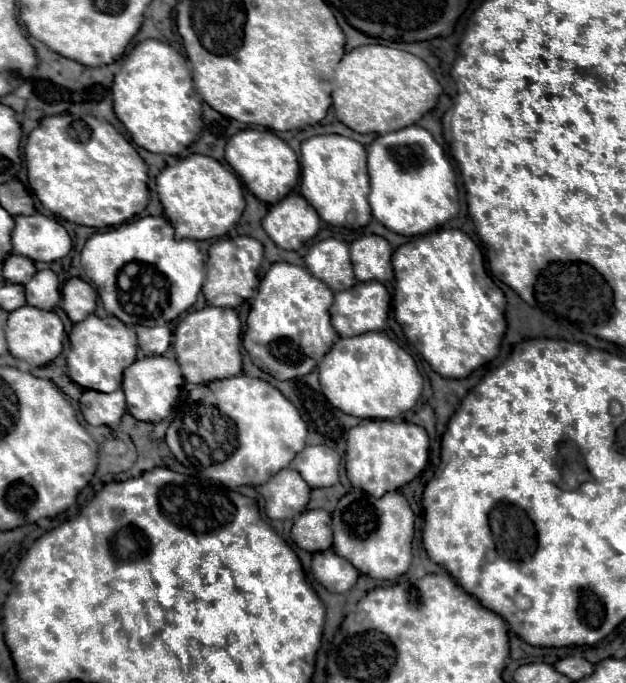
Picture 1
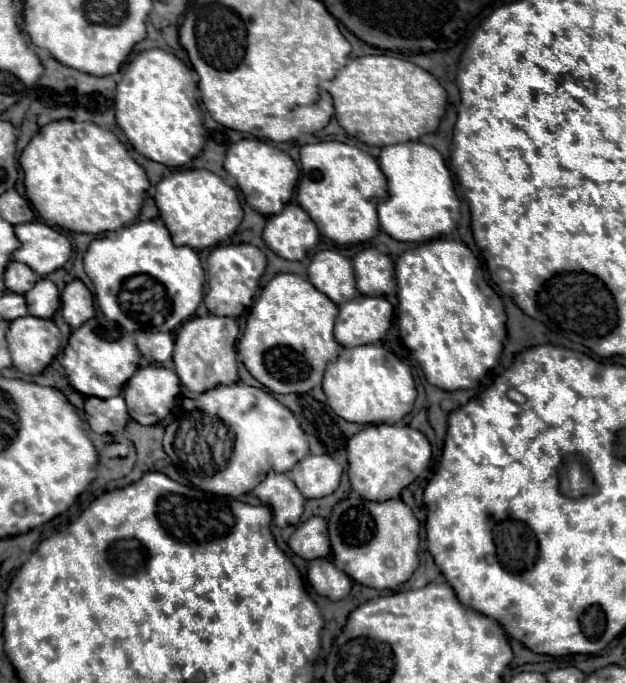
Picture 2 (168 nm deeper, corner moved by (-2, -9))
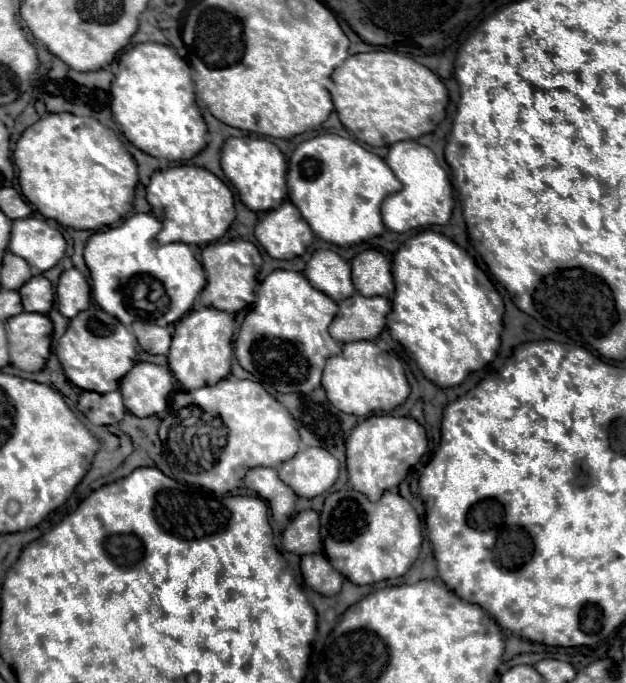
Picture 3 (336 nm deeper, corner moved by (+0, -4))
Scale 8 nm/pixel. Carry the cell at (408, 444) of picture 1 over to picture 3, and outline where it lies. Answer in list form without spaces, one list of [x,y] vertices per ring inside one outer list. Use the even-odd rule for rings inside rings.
[[[371,416],[357,424],[347,438],[347,472],[351,488],[369,500],[379,500],[385,490],[397,488],[421,456],[427,452],[425,428],[413,418]]]

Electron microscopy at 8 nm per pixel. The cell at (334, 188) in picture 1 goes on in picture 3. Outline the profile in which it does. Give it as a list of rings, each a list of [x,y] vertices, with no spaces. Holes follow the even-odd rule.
[[[321,134],[301,142],[295,148],[293,156],[289,158],[287,186],[289,186],[291,202],[297,204],[297,208],[301,210],[313,232],[325,242],[331,242],[335,246],[349,246],[379,236],[383,232],[383,222],[379,212],[381,202],[385,196],[401,190],[401,182],[393,176],[391,168],[385,164],[383,158],[375,156],[373,152],[367,152],[355,140],[337,134]]]

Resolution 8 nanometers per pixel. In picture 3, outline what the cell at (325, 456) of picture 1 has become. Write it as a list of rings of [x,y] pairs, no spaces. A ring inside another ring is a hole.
[[[305,448],[277,470],[297,496],[315,498],[327,492],[339,476],[339,460],[325,448]]]

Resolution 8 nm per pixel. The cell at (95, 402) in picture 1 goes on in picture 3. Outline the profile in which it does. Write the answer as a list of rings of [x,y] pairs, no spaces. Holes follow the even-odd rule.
[[[81,392],[79,412],[87,416],[91,424],[97,426],[111,426],[119,424],[125,416],[125,406],[123,406],[123,396],[121,392],[107,392],[107,394],[97,394],[97,392]]]

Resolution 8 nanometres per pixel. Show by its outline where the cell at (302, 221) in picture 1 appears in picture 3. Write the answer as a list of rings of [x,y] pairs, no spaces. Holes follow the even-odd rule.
[[[289,200],[261,216],[255,226],[255,236],[267,254],[279,260],[301,256],[313,242],[309,224],[305,224],[305,218],[297,212],[297,206]]]

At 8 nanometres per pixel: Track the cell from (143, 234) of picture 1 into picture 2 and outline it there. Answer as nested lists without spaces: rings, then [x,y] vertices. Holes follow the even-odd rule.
[[[139,221],[123,227],[121,231],[108,232],[105,237],[91,241],[83,263],[85,263],[85,273],[93,281],[99,309],[105,313],[107,319],[117,321],[127,331],[137,331],[141,329],[141,325],[137,321],[131,321],[123,313],[123,309],[119,307],[113,295],[119,295],[123,283],[133,275],[149,275],[165,287],[167,297],[171,301],[171,313],[169,317],[165,317],[163,331],[173,331],[185,319],[195,315],[195,309],[203,299],[205,273],[197,253],[189,247],[175,247],[161,221]],[[105,287],[115,287],[115,289],[105,289]]]

